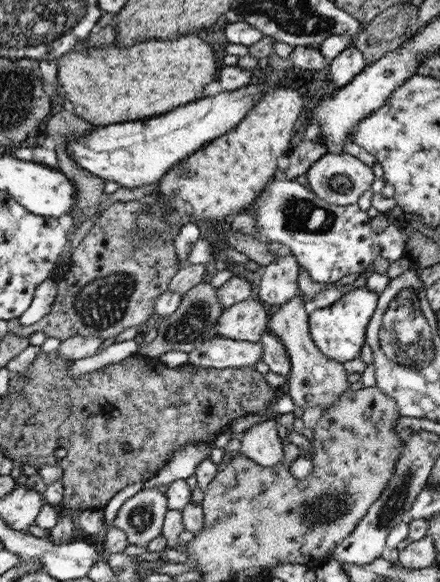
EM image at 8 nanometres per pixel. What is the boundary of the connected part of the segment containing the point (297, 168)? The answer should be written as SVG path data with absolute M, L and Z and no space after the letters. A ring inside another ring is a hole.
M304 138L288 153L289 167L285 168L285 178L296 179L301 174L306 174L311 165L325 156L328 146L320 140L309 140Z

